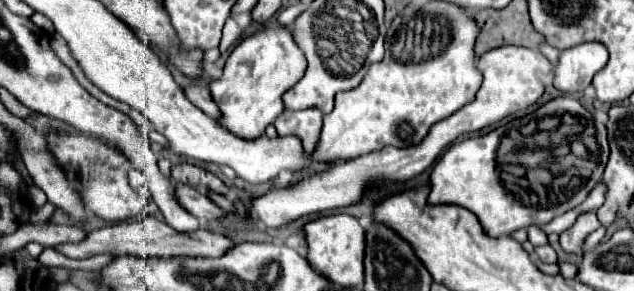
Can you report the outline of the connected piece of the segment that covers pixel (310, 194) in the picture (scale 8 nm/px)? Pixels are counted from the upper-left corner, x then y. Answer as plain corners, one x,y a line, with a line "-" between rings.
505,45
499,49
491,49
483,53
477,61
479,71
483,73
483,85
477,91
475,99
461,107
451,117
443,119
441,123
435,123
427,137
413,147
407,149
395,149
395,147
383,147
379,151
367,153
363,157
351,159
351,163
335,165
329,171
323,171
319,175
313,175
311,179
299,183
291,189
273,189
267,195
261,195
253,199
251,205
251,221
253,223
265,223
267,227
279,227
285,223
291,223
307,213
321,213
329,209
339,209
345,205
353,205
359,201
361,193
365,191
367,183
375,179
389,179
389,181
407,181
419,173
423,173
453,141
471,131
479,131
487,125
493,125
501,119
505,119
509,113
515,113
519,109
525,109
533,105
543,95
543,81
547,73
551,71
549,61
535,49
527,47
515,47

